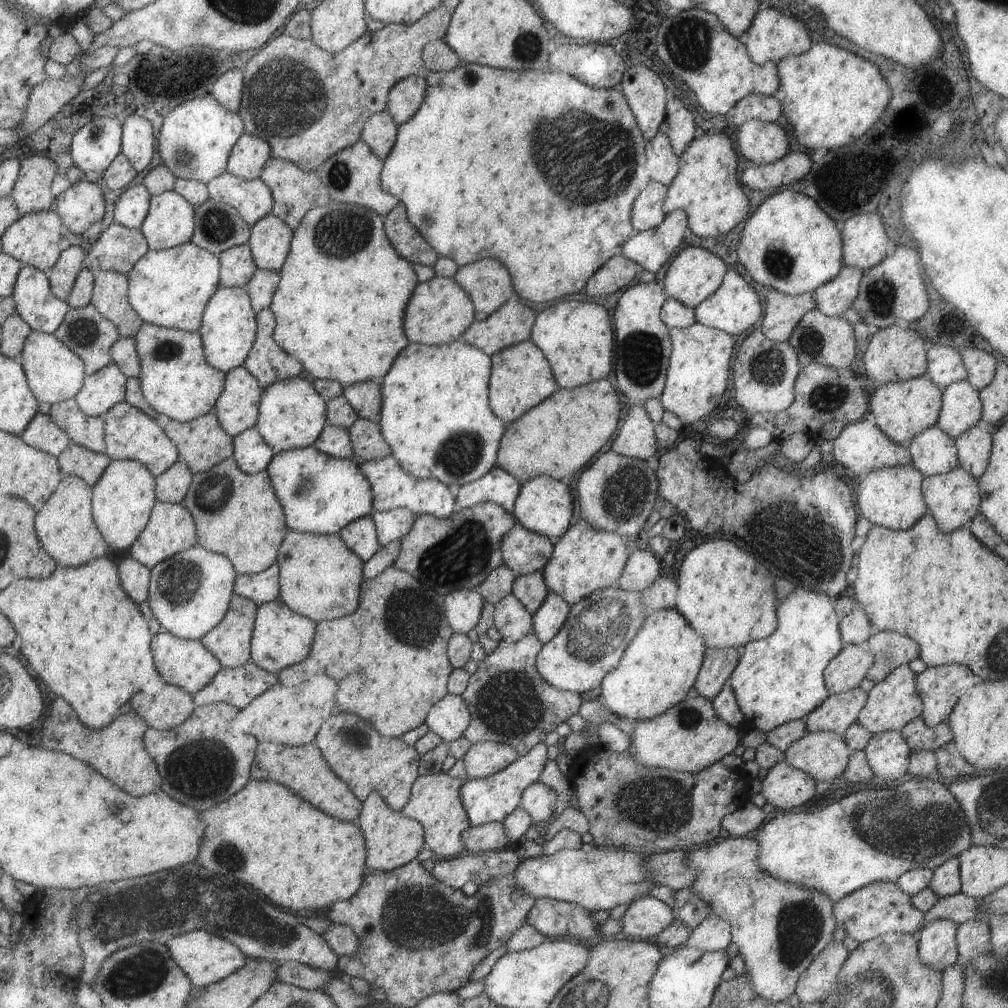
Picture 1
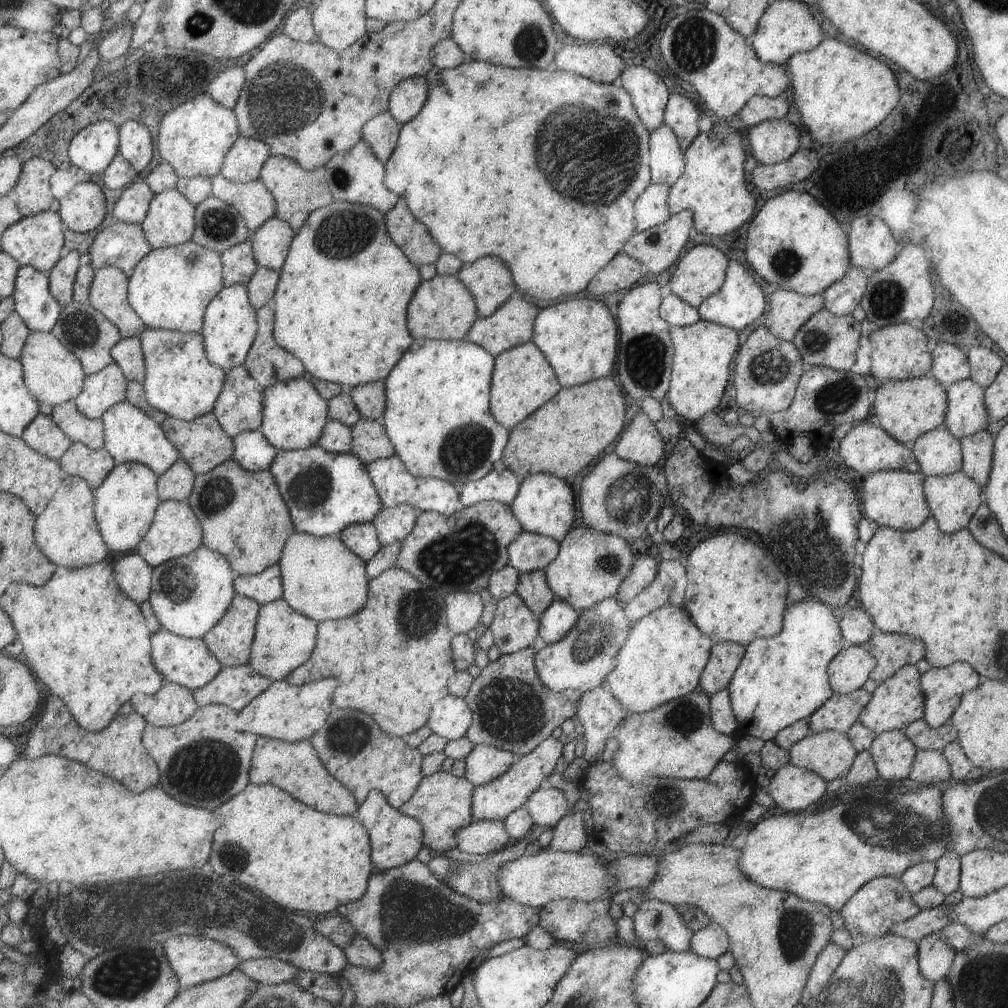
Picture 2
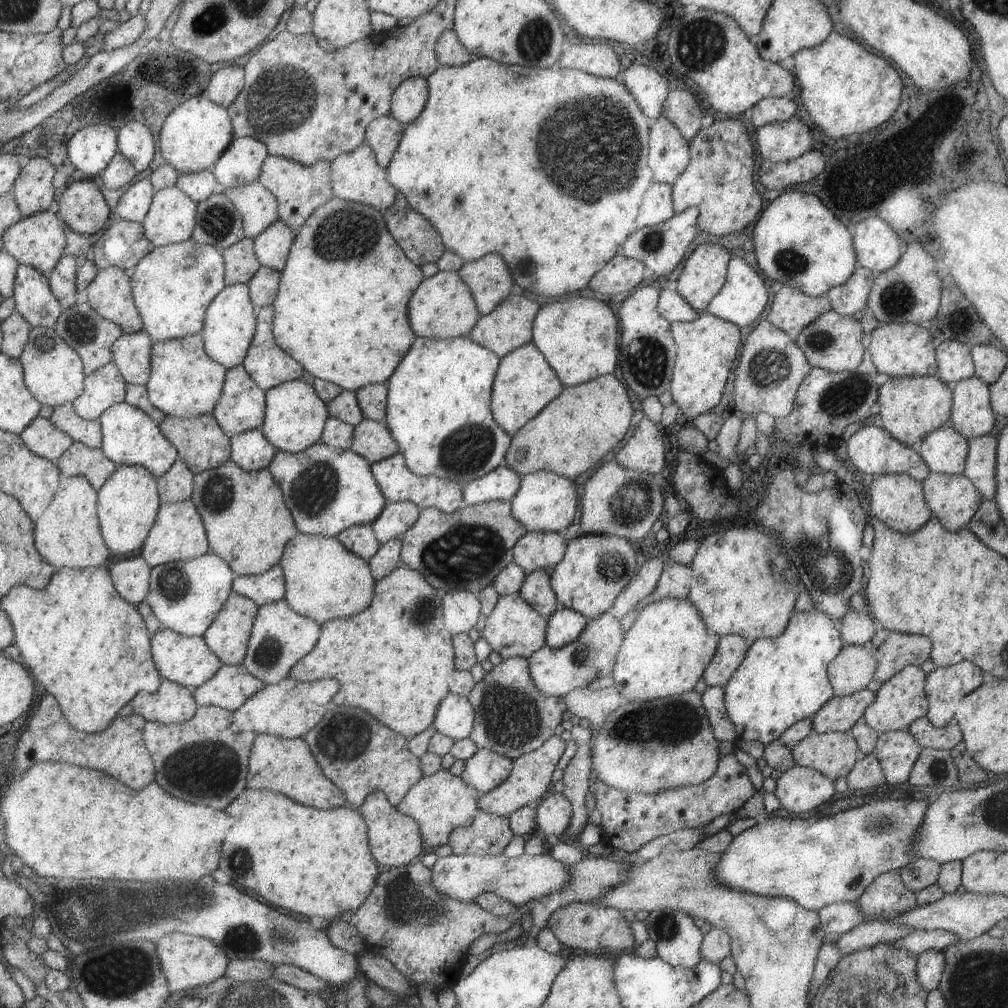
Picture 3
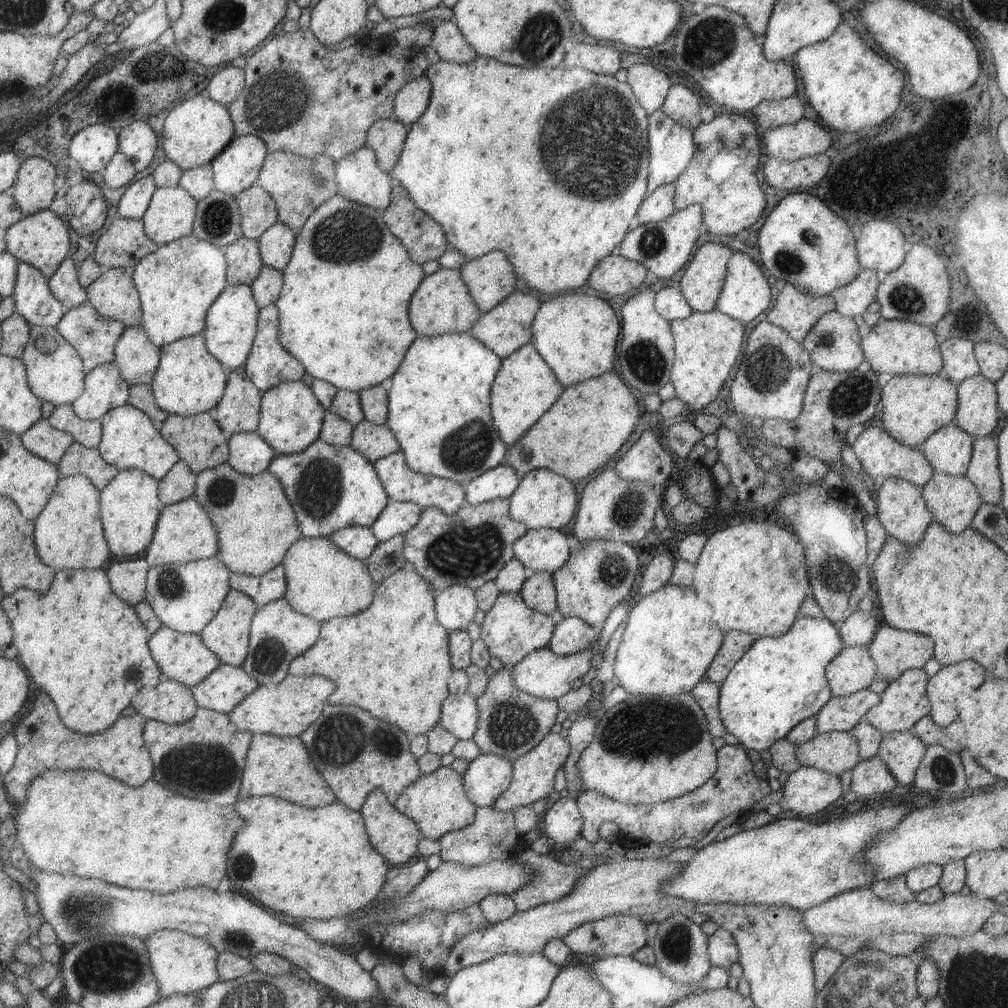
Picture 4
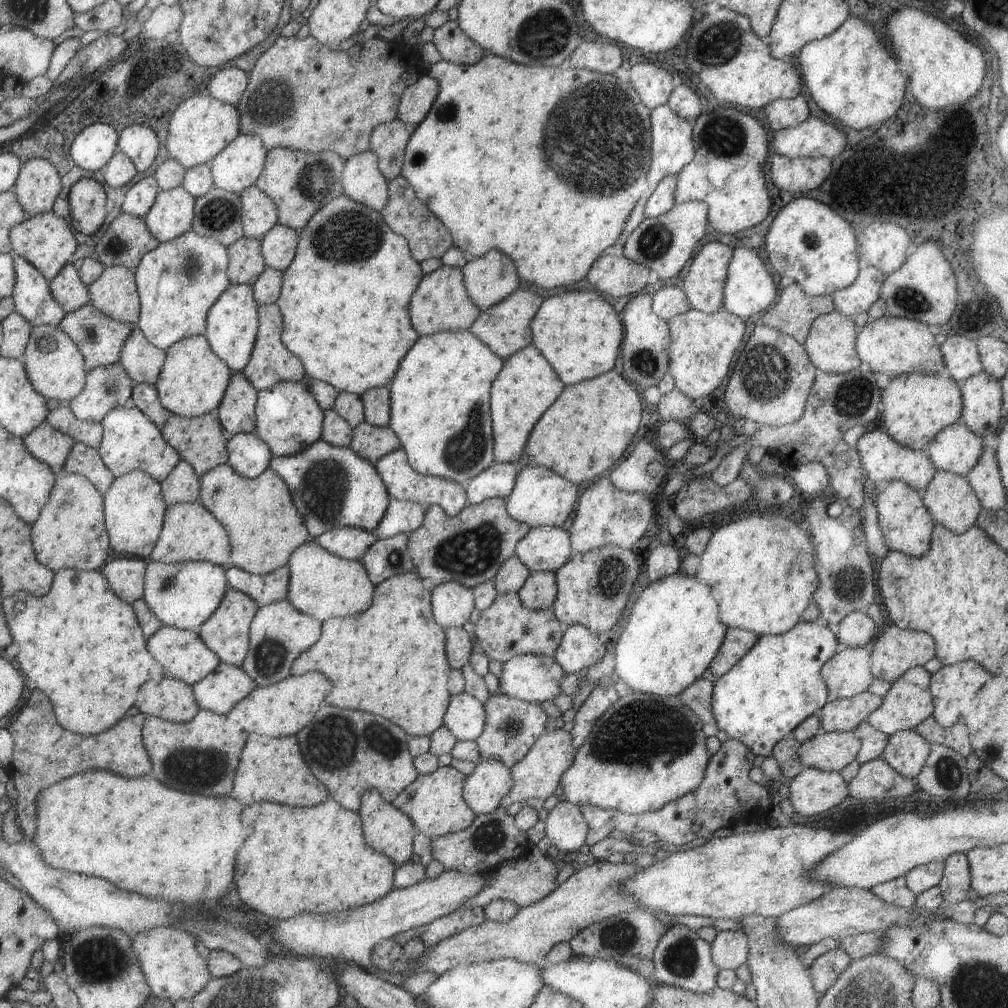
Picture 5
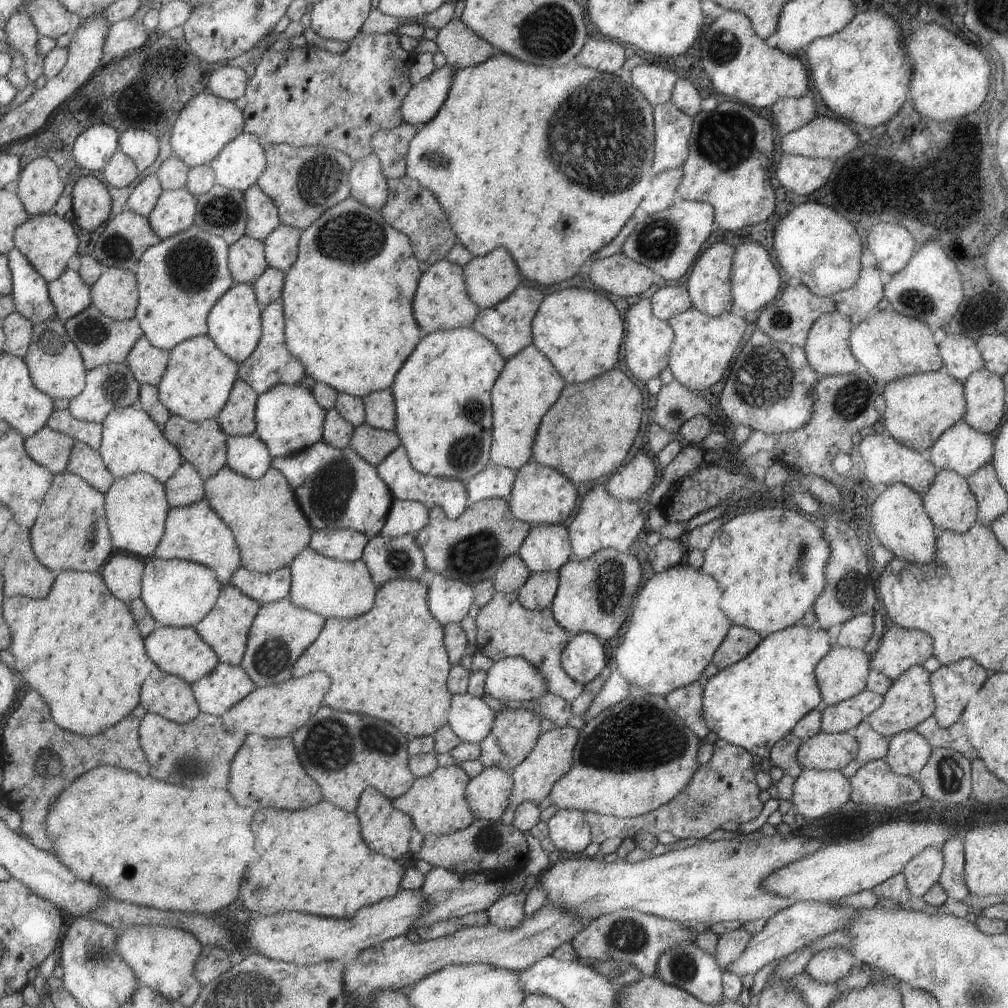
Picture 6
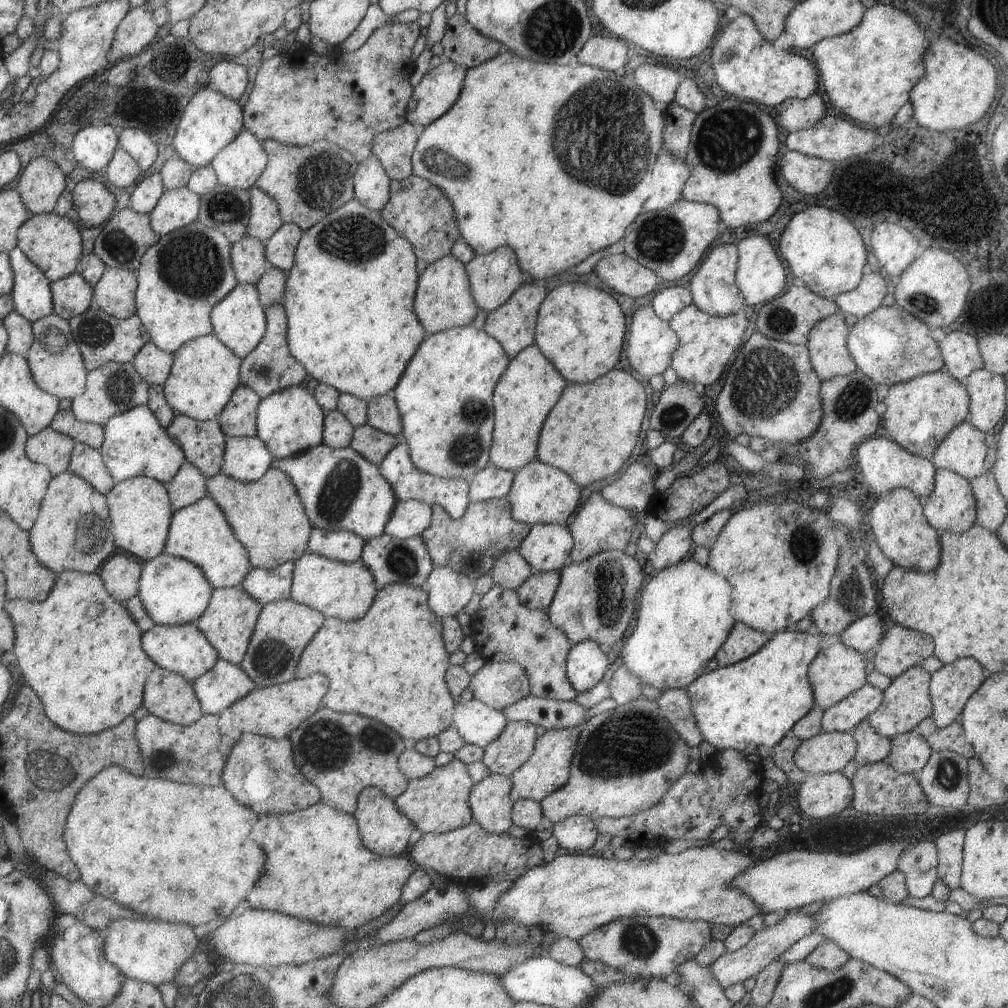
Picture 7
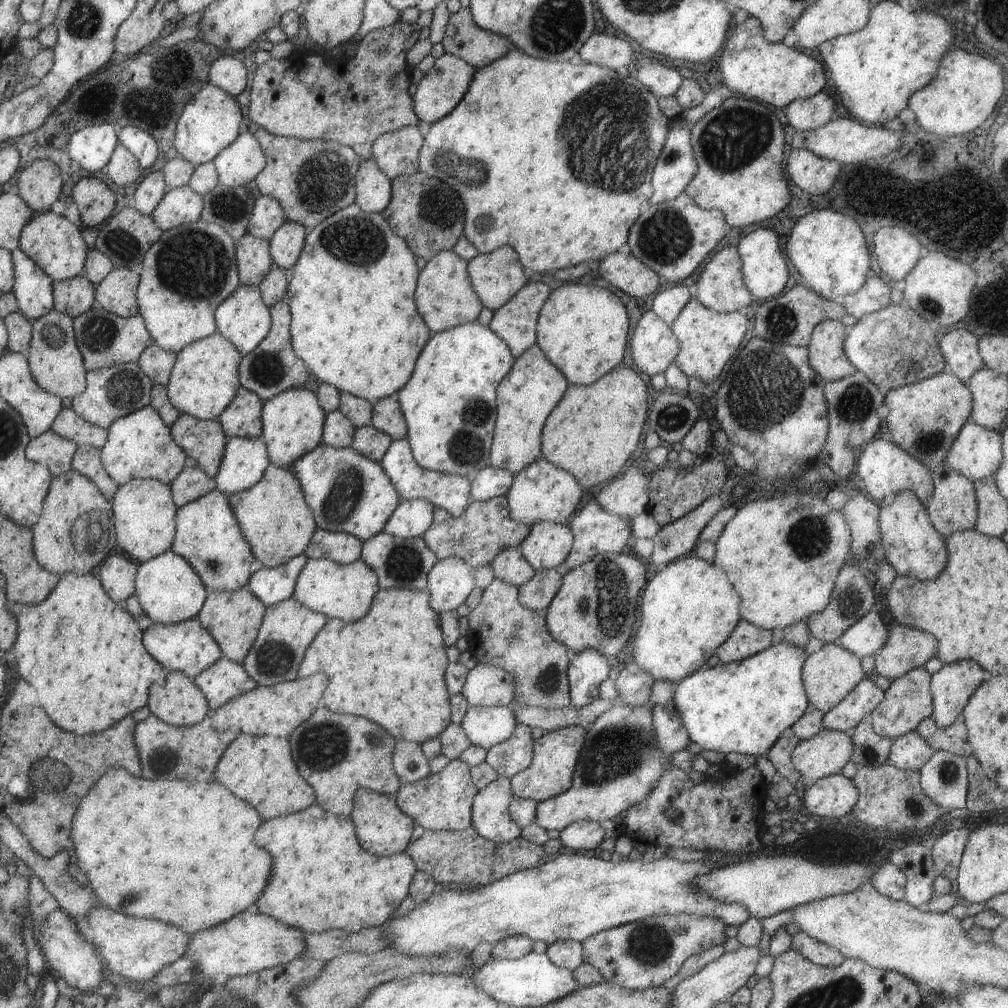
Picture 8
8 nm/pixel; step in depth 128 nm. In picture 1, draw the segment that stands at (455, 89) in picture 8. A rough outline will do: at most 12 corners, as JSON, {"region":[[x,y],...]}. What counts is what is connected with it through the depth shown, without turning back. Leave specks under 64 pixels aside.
{"region":[[422,74],[398,80],[386,111],[398,126],[423,100]]}

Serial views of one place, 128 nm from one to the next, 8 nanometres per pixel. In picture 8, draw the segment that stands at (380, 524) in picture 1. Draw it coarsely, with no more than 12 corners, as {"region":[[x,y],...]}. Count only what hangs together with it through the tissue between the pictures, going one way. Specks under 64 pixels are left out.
{"region":[[425,499],[402,500],[382,531],[402,539],[421,537],[433,507]]}

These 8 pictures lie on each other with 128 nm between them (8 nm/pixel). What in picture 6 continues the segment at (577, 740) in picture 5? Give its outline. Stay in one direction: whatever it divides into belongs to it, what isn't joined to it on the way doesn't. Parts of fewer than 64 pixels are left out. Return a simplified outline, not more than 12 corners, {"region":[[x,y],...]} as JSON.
{"region":[[611,672],[593,696],[584,724],[629,695],[630,684]]}

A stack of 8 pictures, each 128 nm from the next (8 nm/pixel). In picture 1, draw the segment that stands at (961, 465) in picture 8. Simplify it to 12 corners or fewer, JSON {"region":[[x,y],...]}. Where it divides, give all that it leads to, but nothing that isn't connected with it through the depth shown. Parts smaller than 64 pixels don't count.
{"region":[[935,426],[906,446],[924,477],[958,466],[954,439]]}

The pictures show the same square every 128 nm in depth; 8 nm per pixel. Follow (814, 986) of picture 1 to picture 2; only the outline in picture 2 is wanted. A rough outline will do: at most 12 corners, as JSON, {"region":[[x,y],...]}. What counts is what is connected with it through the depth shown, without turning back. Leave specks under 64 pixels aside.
{"region":[[823,946],[803,986],[799,1003],[812,1006],[841,963],[845,949]]}

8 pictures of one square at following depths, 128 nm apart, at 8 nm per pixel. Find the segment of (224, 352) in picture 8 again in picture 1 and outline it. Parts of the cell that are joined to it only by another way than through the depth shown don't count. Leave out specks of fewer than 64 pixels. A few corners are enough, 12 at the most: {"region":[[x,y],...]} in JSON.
{"region":[[142,322],[143,398],[180,423],[212,412],[224,372],[198,330]]}

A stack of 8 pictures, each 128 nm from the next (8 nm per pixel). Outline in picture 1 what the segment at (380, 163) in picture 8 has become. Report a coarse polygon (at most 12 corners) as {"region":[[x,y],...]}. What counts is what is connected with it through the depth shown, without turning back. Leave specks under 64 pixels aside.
{"region":[[385,110],[371,115],[360,139],[382,161],[397,125]]}

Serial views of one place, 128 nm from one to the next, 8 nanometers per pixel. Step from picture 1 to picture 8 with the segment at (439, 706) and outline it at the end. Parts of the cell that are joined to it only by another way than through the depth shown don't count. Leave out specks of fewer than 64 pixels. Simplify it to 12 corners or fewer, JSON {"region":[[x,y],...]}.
{"region":[[508,706],[468,707],[460,725],[471,745],[507,740],[517,722]]}

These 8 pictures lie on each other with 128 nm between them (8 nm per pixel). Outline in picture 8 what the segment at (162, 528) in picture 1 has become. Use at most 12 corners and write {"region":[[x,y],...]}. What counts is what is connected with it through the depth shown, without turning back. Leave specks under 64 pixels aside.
{"region":[[216,488],[176,507],[170,549],[207,591],[245,587],[253,555]]}

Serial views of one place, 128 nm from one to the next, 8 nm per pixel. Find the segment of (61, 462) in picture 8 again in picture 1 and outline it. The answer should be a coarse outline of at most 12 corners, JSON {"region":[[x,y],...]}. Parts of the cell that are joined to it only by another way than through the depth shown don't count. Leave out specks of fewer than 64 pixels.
{"region":[[35,413],[20,437],[56,457],[70,438],[49,415]]}

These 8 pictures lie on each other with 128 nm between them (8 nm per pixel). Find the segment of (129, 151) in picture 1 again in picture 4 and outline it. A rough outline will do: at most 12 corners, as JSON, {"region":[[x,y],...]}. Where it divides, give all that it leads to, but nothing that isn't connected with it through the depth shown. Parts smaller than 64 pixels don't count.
{"region":[[145,122],[117,134],[118,151],[143,170],[157,148]]}

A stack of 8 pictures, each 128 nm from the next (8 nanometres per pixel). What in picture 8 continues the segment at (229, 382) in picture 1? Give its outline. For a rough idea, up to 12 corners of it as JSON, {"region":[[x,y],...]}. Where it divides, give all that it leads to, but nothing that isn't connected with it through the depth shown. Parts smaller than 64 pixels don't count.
{"region":[[240,386],[216,420],[227,438],[260,438],[262,400]]}

